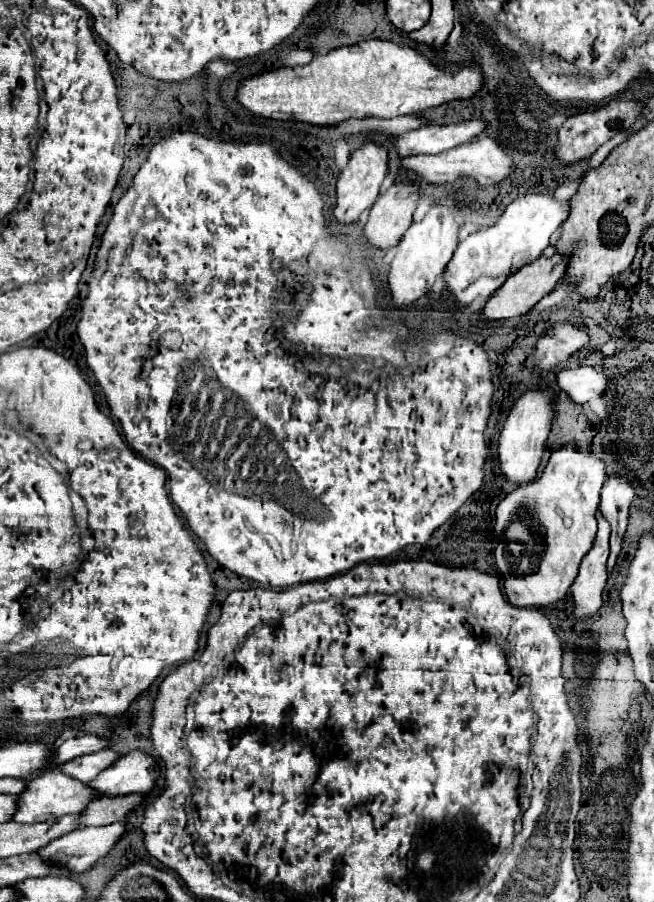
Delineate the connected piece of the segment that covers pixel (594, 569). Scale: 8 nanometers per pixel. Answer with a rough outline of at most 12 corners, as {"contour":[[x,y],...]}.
{"contour":[[598,511],[594,547],[570,587],[574,619],[602,607],[610,525]]}

